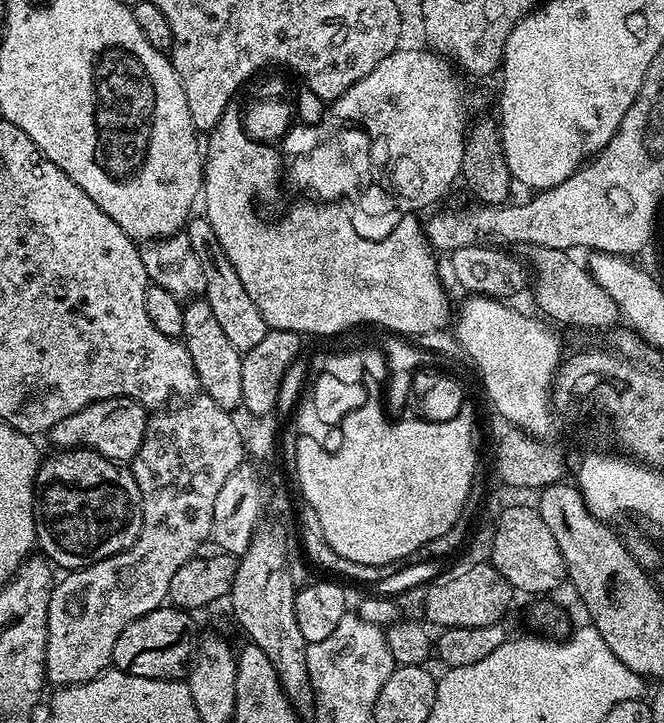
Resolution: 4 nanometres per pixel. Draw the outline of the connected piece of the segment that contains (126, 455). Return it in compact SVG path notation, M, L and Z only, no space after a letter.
M119 396L86 406L78 414L70 414L70 418L62 418L62 422L53 426L50 439L60 444L56 446L64 450L91 448L93 452L102 454L108 460L130 462L142 446L149 419L149 409L143 404L125 396Z

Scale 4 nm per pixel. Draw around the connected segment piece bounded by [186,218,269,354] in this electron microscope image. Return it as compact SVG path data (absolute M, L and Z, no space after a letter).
M189 219L186 235L194 246L194 254L198 254L198 262L202 262L202 274L206 274L206 290L203 299L208 301L210 310L214 310L214 318L218 318L222 331L225 332L226 339L234 345L234 350L245 354L265 338L269 332L268 323L262 318L262 314L258 314L258 306L250 302L250 294L246 294L246 286L242 286L242 278L238 278L226 254L219 250L208 252L208 244L210 246L216 244L216 235L208 225L207 219L196 219Z

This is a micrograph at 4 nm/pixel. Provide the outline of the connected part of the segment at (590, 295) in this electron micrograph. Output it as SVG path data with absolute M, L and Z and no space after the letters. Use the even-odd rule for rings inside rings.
M525 247L525 261L530 263L534 300L537 311L555 323L568 326L578 326L590 330L613 329L617 321L621 321L620 308L610 298L610 294L602 288L592 276L587 267L580 261L574 260L569 251L554 247ZM532 262L532 266L531 266Z

